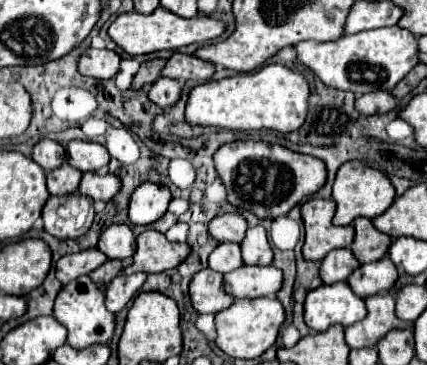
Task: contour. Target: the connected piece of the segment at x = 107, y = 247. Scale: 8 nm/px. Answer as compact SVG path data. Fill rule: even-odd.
M112 224L108 226L98 240L98 248L108 256L108 258L130 258L136 252L136 236L126 224Z

